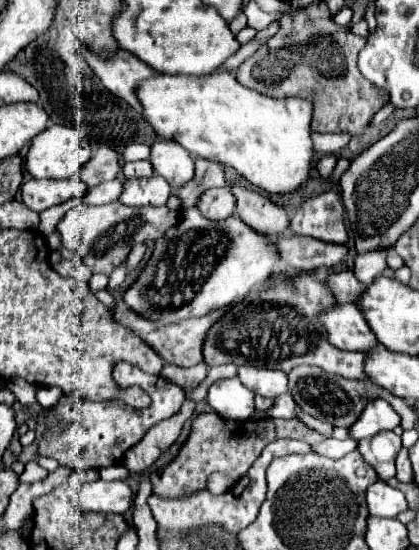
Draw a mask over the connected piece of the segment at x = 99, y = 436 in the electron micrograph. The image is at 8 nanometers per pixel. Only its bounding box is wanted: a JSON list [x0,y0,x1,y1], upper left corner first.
[39,363,185,469]

